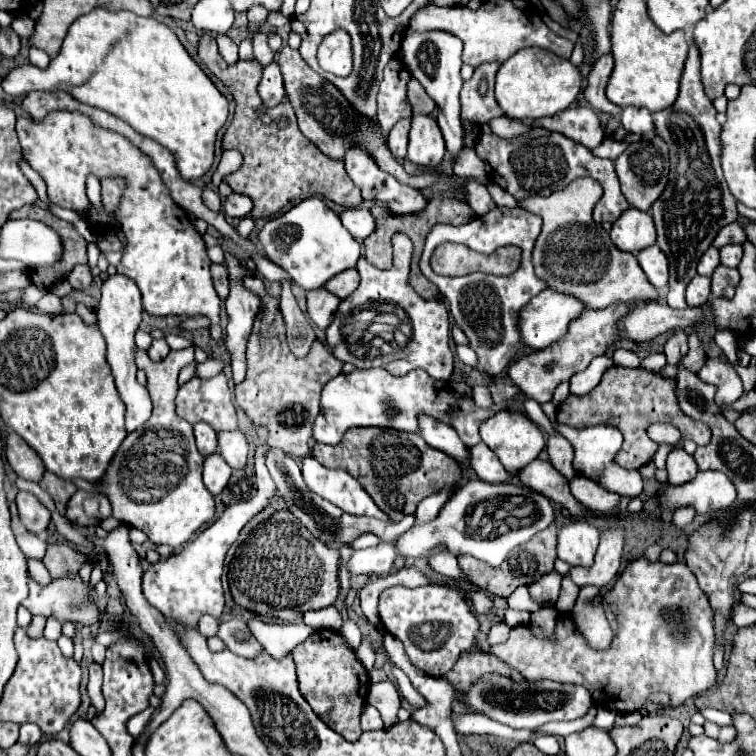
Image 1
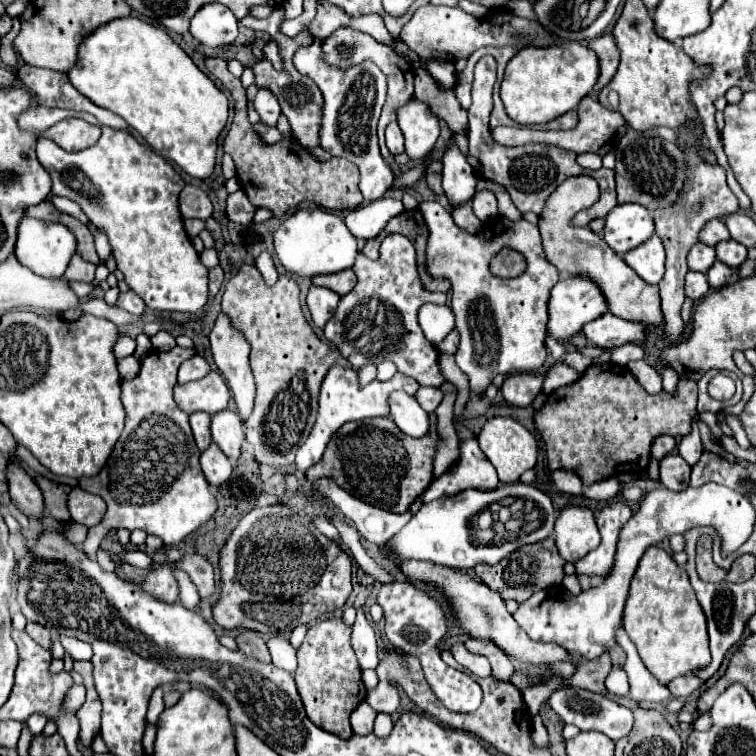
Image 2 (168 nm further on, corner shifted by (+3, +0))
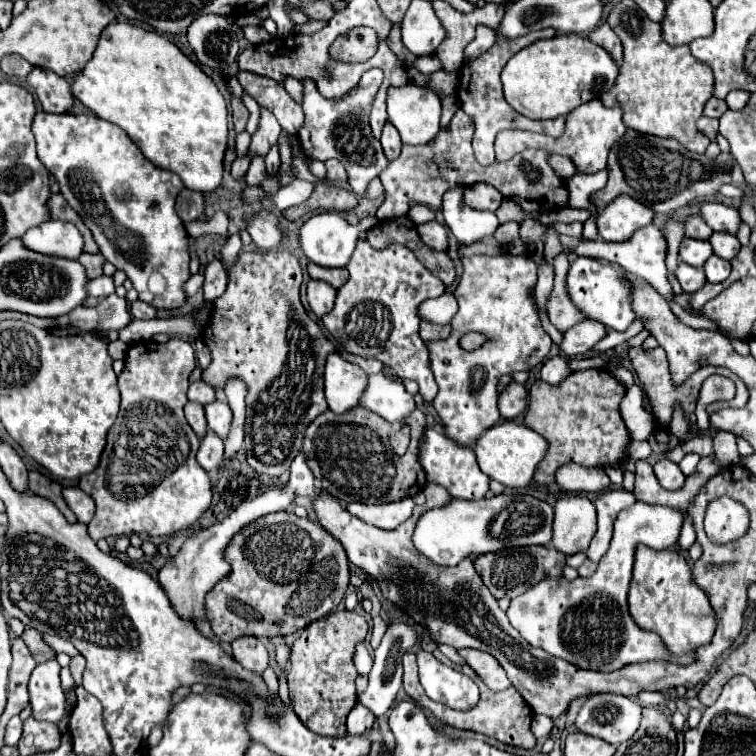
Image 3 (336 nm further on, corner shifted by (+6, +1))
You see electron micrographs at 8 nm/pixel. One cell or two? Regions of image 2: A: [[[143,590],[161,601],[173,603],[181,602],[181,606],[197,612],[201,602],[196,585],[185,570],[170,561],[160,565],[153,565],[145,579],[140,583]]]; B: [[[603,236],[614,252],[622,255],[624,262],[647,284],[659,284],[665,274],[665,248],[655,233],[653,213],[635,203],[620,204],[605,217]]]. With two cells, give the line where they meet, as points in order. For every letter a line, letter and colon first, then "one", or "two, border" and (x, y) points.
A: two, border (174, 565), (171, 571), (177, 581), (179, 600)
B: two, border (655, 233), (638, 245), (622, 255)

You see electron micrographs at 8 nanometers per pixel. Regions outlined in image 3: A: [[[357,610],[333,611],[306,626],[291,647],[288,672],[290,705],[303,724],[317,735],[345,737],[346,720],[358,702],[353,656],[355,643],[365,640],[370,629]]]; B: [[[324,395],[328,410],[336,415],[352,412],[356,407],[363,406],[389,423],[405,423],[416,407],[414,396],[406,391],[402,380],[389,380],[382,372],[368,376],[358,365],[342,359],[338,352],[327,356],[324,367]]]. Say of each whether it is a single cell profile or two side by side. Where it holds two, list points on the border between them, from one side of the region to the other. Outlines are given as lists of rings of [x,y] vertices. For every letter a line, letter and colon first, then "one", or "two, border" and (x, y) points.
A: one
B: two, border (368, 376), (361, 398), (362, 405)

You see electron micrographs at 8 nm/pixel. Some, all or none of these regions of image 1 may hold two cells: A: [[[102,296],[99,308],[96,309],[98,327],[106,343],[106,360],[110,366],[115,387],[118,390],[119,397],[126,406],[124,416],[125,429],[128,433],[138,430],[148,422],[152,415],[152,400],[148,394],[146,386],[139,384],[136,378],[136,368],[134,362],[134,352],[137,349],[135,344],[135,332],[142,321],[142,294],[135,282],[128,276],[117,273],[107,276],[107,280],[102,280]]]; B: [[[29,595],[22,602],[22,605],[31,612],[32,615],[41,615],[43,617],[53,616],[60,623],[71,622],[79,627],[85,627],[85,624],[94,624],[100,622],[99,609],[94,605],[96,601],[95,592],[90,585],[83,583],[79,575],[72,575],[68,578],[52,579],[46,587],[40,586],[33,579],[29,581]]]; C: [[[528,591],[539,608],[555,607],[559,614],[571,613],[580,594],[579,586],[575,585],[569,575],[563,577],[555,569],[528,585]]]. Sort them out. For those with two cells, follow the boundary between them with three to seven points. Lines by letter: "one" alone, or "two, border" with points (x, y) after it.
A: one
B: one
C: two, border (564, 577), (561, 580), (559, 595), (554, 603), (555, 606)

